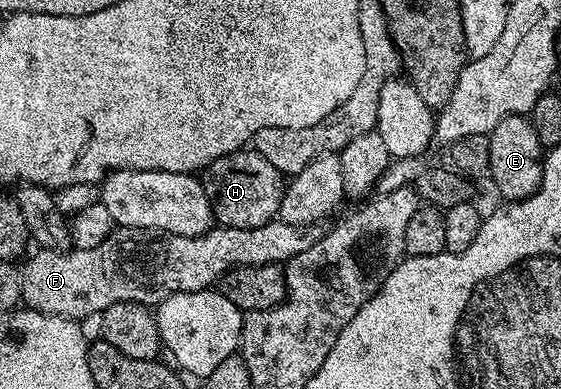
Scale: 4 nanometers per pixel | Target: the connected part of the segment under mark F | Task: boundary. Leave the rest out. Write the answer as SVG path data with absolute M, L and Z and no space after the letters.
M281 221L260 225L256 229L232 229L218 225L205 235L196 237L173 235L167 231L148 231L144 227L118 227L111 230L110 236L100 241L96 249L35 250L35 255L31 254L20 267L22 303L31 311L79 321L86 321L89 315L101 316L103 311L120 301L157 305L176 293L213 288L227 271L233 271L236 267L259 267L265 263L284 265L296 257L296 253L304 253L304 249L314 244L316 235L312 232L313 230L303 230Z

